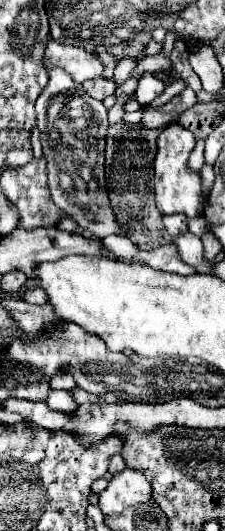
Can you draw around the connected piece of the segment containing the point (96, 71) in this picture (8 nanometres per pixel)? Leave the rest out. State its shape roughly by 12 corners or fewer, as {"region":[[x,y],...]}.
{"region":[[48,41],[46,67],[62,67],[76,83],[104,77],[98,55]]}

